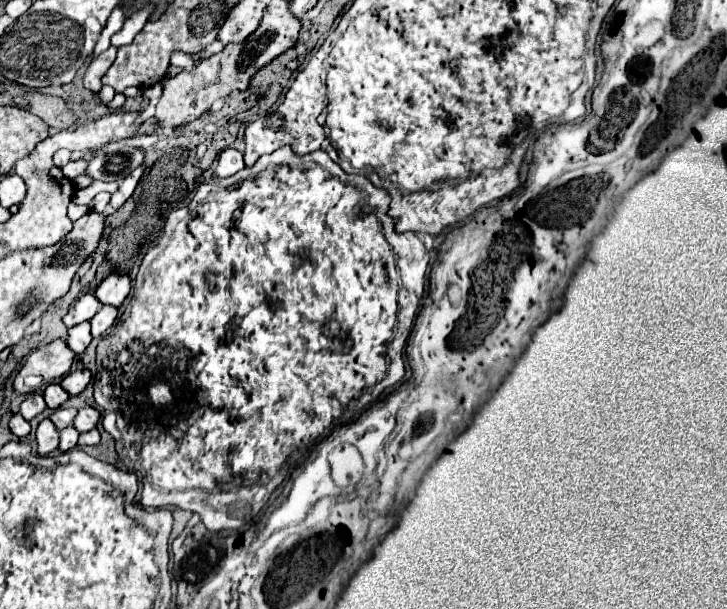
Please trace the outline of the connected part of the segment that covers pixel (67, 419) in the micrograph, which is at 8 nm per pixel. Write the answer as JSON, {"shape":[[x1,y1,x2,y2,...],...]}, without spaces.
{"shape":[[58,408,58,410,54,410,54,412,50,414,50,420,54,422,56,430,64,430,66,426,72,424,76,412,78,412,76,408]]}

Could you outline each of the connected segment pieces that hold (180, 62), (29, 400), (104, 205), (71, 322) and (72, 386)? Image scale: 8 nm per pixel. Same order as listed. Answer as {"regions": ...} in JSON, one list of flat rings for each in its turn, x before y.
{"regions":[[[174,52,174,54,170,56,170,64,180,66,180,68,192,68,192,66,194,66,194,60,192,60,192,56,188,56,188,54,184,54,184,52]],[[34,392,34,394,26,396,26,400,22,402,22,406,20,406,20,414,30,422,30,420,32,420,34,416,38,416,44,408,46,408,46,402,44,402,42,394]],[[101,192,97,194,89,204,89,210,102,213,105,216,113,214,115,210,110,206,110,194]],[[82,294,82,296,76,300,74,310,68,312,68,314,62,318,62,322,66,324,66,328,72,328,72,326,76,326,76,324,80,324,80,322,88,322,100,308,102,308,102,304,98,304,98,300,96,300,94,294]],[[82,368,82,370,70,372,70,374,60,382,60,386,62,386,68,394,80,394,90,380,92,380,92,374,90,374,86,368]]]}

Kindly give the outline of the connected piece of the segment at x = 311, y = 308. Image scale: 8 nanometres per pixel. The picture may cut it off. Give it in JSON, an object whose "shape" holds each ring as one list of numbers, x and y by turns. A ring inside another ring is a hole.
{"shape":[[284,146,268,156,262,156,252,168,244,168,224,180,202,184,186,208,170,212,166,216,164,228,156,240,156,246,150,248,142,258,136,280,132,284,126,304,120,308,120,316,118,316,116,324,108,330,108,334,96,346,96,380,102,386,102,394,110,400,110,404,116,412,116,426,122,432,122,442,128,452,128,458,138,468,144,470,144,477,141,480,143,488,140,504,144,508,176,506,182,510,196,512,196,514,200,514,200,520,204,522,204,526,210,532,234,530,234,528,240,528,246,522,250,522,262,510,262,506,268,502,270,494,284,480,286,458,294,450,306,448,336,418,340,418,342,416,340,412,344,412,344,402,360,398,370,386,380,382,384,378,384,374,386,374,386,378,380,382,382,388,394,386,396,382,400,382,404,378,402,348,406,346,408,334,412,330,410,324,414,322,414,316,416,316,416,310,418,310,418,304,420,304,420,298,424,292,424,274,426,274,426,266,428,266,428,252,426,252,422,240,414,232,396,234,396,238,392,242,384,238,384,232,382,232,378,216,374,214,374,208,370,208,370,204,366,204,368,194,362,192,362,176,360,174,346,174,326,152,321,150,315,151,315,157,312,157,311,162,315,164,306,164,306,161,311,161,308,155,299,157,290,146],[154,376,156,376,156,382,164,382,170,388,172,402,154,404],[236,480,238,480,238,484,246,484,246,486,228,488,228,484,230,482,236,484]]}

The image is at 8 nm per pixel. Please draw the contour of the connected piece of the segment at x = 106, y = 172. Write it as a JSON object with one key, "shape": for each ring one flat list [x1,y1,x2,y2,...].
{"shape":[[126,146,116,154,98,154,88,162,88,168,84,174,88,174,92,180,102,182,120,182,128,172,138,168,144,162,144,154,138,148]]}

